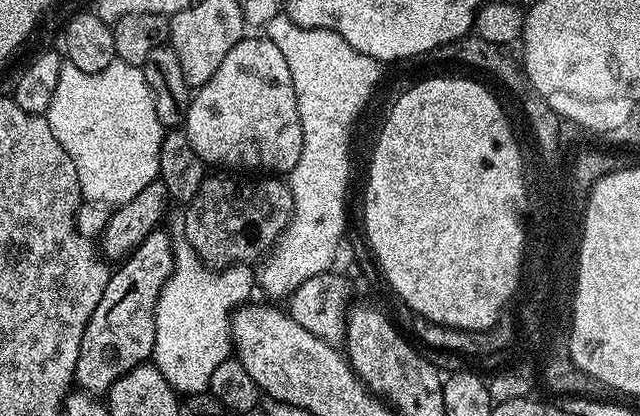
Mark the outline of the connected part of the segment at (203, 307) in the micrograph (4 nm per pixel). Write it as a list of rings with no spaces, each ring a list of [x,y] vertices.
[[[201,257],[185,260],[181,268],[173,269],[177,276],[171,273],[165,280],[155,310],[155,346],[151,360],[159,374],[167,378],[174,392],[204,392],[211,382],[211,374],[215,374],[217,367],[224,360],[230,359],[233,352],[233,335],[229,330],[231,313],[236,306],[246,303],[252,297],[249,295],[252,294],[253,288],[255,292],[255,272],[248,264],[234,264],[228,270],[214,270],[204,263]]]

